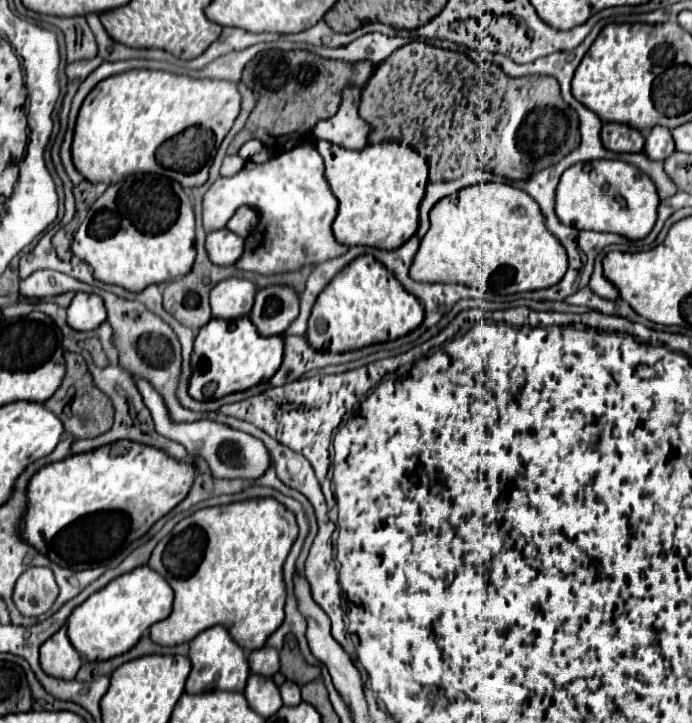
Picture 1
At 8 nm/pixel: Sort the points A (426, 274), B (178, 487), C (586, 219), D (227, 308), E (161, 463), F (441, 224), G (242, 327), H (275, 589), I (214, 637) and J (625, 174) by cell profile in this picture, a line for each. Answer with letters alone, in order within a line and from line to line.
A F
B E
C J
D
G
H
I

